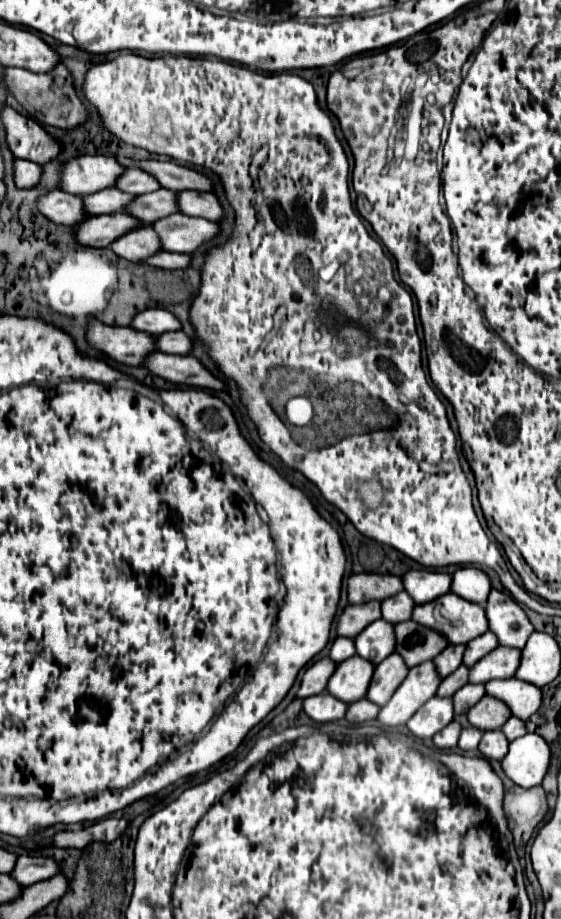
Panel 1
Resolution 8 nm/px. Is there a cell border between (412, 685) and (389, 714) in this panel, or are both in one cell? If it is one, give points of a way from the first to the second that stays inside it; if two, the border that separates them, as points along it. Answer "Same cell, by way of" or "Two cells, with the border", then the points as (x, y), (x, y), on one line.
Same cell, by way of (402, 699)

